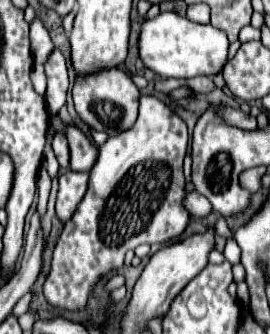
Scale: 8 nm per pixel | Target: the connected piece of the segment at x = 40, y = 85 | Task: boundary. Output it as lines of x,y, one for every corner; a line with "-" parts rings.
36,64
36,66
32,68
32,84
34,84
36,92
44,96
44,92
46,92
46,74
44,74
44,66
38,66
38,64

